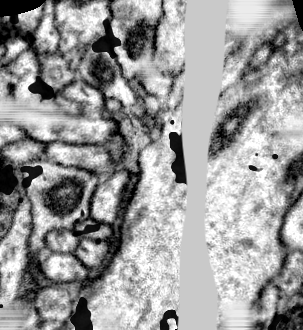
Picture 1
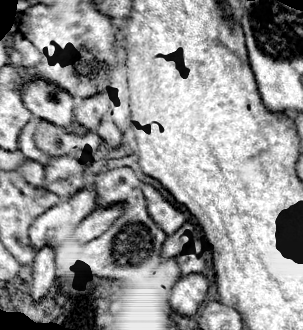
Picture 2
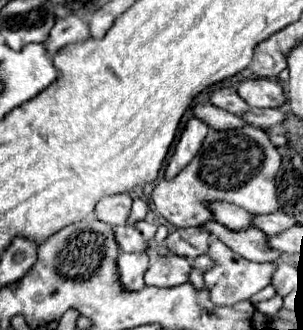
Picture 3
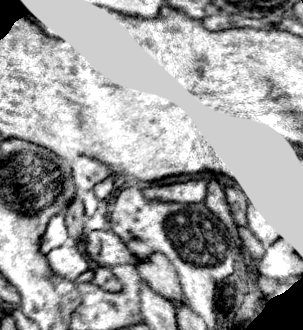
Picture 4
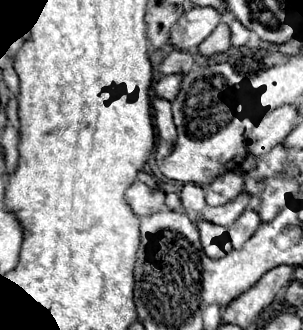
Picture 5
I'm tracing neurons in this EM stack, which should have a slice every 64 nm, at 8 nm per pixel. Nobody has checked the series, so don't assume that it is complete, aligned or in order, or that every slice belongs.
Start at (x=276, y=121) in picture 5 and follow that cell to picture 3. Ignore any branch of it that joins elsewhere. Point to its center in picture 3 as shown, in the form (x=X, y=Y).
(x=227, y=214)

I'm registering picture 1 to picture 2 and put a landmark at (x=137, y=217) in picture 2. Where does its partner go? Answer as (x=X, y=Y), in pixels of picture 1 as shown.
(x=88, y=179)

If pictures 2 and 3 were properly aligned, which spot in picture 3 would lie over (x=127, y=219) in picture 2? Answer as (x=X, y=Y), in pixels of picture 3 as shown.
(x=202, y=181)

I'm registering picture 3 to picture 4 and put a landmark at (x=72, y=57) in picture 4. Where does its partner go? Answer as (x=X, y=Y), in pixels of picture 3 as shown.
(x=29, y=121)

